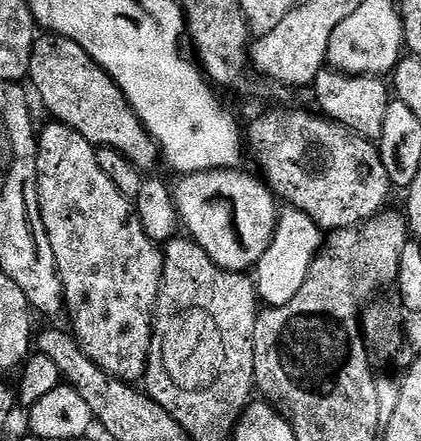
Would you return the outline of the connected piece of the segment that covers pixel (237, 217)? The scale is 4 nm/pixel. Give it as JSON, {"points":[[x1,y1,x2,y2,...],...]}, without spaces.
{"points":[[209,169,206,173,192,173,181,178,178,186,173,186,172,200,177,220,187,229,189,240,195,241,221,269,233,273,246,273,257,266,266,248,274,238,280,216,279,202,275,194,257,176,249,177,238,169]]}

